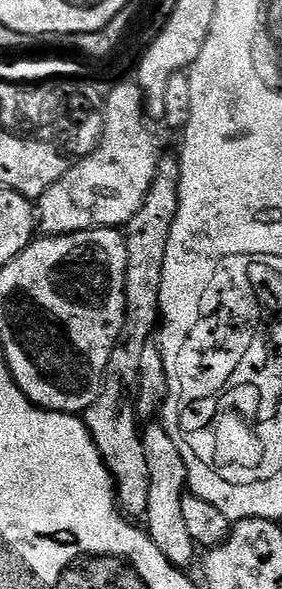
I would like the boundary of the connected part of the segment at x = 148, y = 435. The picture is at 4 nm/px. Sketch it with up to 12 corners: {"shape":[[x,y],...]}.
{"shape":[[161,421],[142,431],[150,538],[176,567],[196,553],[186,465]]}

